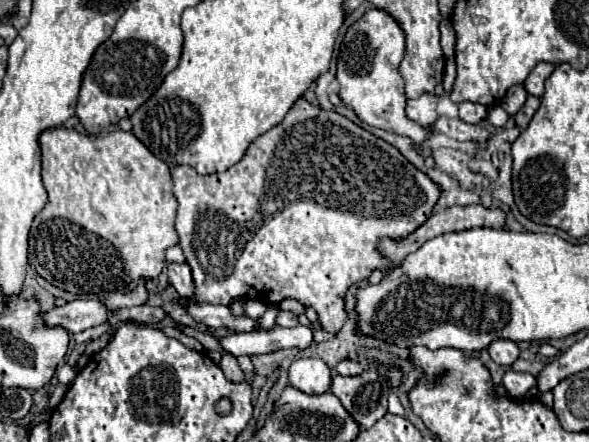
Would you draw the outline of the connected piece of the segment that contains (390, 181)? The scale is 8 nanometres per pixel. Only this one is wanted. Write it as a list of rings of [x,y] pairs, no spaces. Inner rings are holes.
[[[300,98],[290,108],[286,118],[278,126],[274,126],[270,132],[266,132],[258,140],[254,140],[250,144],[250,148],[246,150],[244,158],[238,164],[234,164],[232,168],[228,168],[226,172],[198,176],[198,172],[194,172],[194,168],[190,168],[190,166],[176,166],[176,168],[172,168],[172,180],[174,180],[174,196],[178,200],[176,232],[180,236],[180,246],[184,250],[188,266],[192,268],[192,278],[194,278],[194,296],[186,298],[184,302],[178,302],[178,304],[182,304],[182,306],[186,306],[186,304],[232,304],[234,298],[240,298],[240,296],[246,298],[248,288],[252,288],[252,290],[256,290],[258,296],[264,296],[264,300],[268,300],[266,304],[278,304],[286,298],[294,298],[298,302],[302,302],[304,306],[312,306],[320,316],[322,328],[326,332],[334,332],[334,334],[344,326],[344,322],[348,318],[346,308],[344,308],[344,296],[346,296],[348,288],[352,284],[360,284],[362,280],[366,280],[374,270],[382,270],[384,274],[388,274],[394,268],[394,264],[390,264],[388,258],[382,256],[382,252],[378,248],[380,240],[382,238],[402,240],[402,238],[410,236],[432,216],[434,206],[442,194],[442,188],[436,182],[432,182],[428,174],[420,172],[414,164],[410,164],[394,146],[390,146],[382,138],[376,138],[374,134],[360,128],[352,120],[348,120],[336,112],[322,110],[322,108],[306,102],[304,98]]]

